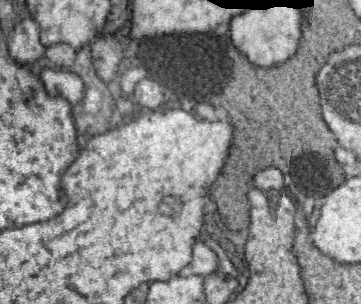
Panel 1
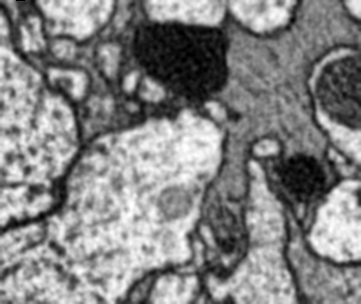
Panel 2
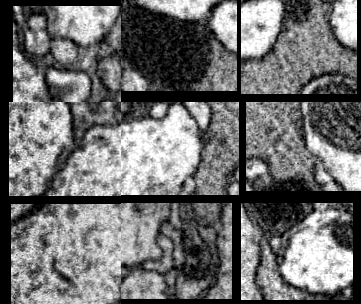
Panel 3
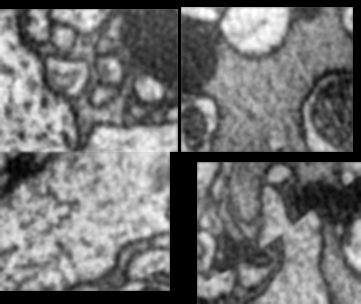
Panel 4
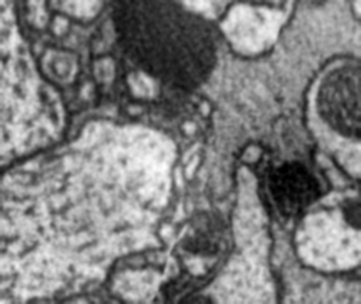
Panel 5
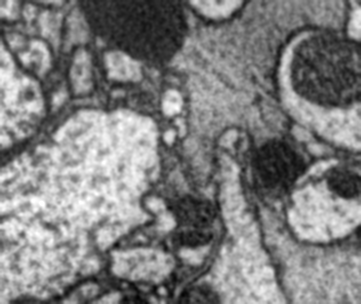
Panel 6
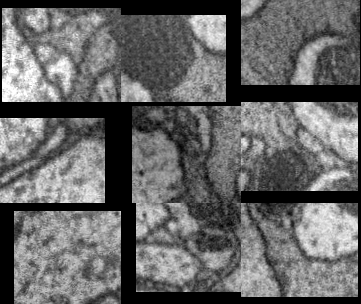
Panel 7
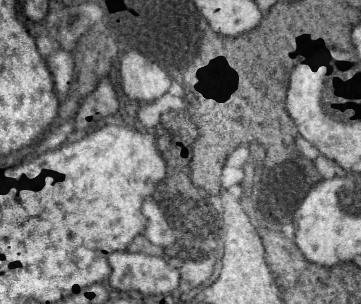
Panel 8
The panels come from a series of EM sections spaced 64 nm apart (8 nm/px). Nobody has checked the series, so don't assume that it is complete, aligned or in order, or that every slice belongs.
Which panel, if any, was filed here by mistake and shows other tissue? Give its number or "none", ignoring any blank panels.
none

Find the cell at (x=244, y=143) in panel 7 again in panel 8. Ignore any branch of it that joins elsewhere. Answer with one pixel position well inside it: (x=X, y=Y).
(x=239, y=158)

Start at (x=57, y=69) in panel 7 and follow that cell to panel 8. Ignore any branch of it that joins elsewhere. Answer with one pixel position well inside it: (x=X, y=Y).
(x=61, y=65)

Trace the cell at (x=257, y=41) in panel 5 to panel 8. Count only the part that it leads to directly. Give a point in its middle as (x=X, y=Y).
(x=231, y=16)

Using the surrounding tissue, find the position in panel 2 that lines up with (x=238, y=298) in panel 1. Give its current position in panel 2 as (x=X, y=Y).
(x=239, y=269)

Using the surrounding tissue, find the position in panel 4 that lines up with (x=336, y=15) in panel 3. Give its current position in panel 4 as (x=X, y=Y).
(x=348, y=13)

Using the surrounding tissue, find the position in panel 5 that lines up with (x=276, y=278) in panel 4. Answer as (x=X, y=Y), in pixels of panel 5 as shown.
(x=227, y=270)

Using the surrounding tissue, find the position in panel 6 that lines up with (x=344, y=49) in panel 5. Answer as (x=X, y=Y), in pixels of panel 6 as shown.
(x=310, y=22)

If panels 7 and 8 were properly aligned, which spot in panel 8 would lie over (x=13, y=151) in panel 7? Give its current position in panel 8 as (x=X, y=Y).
(x=28, y=135)

